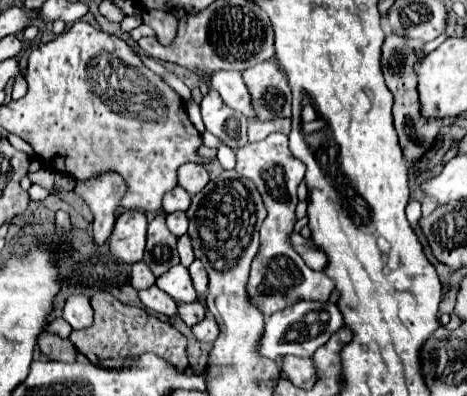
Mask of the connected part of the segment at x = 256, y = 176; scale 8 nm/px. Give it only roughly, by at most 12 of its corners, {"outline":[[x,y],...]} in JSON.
{"outline":[[288,136],[236,152],[236,172],[268,216],[250,300],[268,318],[298,300],[326,302],[334,282],[290,244],[306,166]]}

